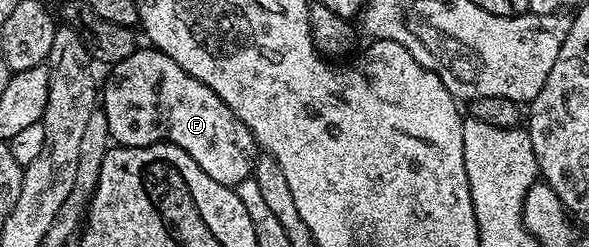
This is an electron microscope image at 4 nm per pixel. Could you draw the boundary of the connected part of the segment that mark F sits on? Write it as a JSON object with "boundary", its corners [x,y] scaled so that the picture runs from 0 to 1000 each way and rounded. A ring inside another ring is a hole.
{"boundary":[[[234,198],[188,271],[168,417],[182,474],[187,567],[202,595],[248,595],[289,575],[304,587],[351,700],[401,761],[424,721],[440,599],[426,522],[345,328],[324,312],[290,231],[265,198]]]}

